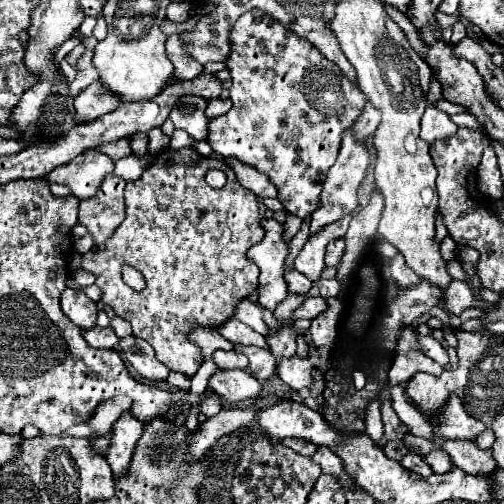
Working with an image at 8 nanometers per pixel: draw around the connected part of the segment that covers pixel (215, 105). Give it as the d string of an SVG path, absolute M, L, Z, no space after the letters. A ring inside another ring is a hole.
M213 99L213 101L209 101L209 105L207 105L207 119L213 119L213 117L219 117L219 115L225 115L227 111L231 109L231 101L229 99Z

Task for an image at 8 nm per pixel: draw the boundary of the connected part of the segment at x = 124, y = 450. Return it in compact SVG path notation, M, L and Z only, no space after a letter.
M123 411L121 417L115 421L111 445L107 451L107 461L115 475L123 475L125 467L129 467L129 459L133 457L133 447L143 431L143 423L129 413L131 411Z

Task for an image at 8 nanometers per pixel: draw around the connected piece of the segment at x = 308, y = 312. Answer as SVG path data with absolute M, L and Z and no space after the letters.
M311 297L301 307L297 307L293 311L293 319L313 319L321 311L325 311L325 307L327 307L327 303L325 303L323 297Z

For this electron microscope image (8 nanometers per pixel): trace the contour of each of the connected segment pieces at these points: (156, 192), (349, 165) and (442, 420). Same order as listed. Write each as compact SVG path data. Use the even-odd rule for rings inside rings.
M193 147L181 151L163 151L153 157L153 163L145 169L141 179L127 183L125 187L125 221L111 235L103 251L89 251L81 255L81 269L97 277L97 285L103 291L103 303L111 305L117 317L125 319L133 327L133 335L145 339L157 353L157 359L171 371L179 371L189 379L203 363L201 349L187 337L197 327L221 327L235 315L239 301L247 299L257 289L257 265L245 259L245 251L261 243L265 231L259 223L259 199L251 191L245 191L225 167L225 161L213 161L201 157ZM209 169L221 169L227 175L227 183L221 189L213 189L205 183ZM131 265L145 277L145 289L133 291L121 279L121 267Z
M349 129L343 135L339 157L337 157L335 165L331 167L331 171L329 171L325 183L323 183L323 191L321 191L321 197L319 197L319 207L311 215L311 233L317 233L327 223L333 223L333 221L341 219L341 215L349 215L357 207L357 187L365 177L367 165L369 165L369 151L367 151L365 143L357 143L353 139L353 131Z
M457 395L449 397L449 403L441 411L437 419L433 419L435 435L445 437L445 439L469 439L473 441L479 433L483 433L485 425L471 417L465 409L463 403L457 399Z

